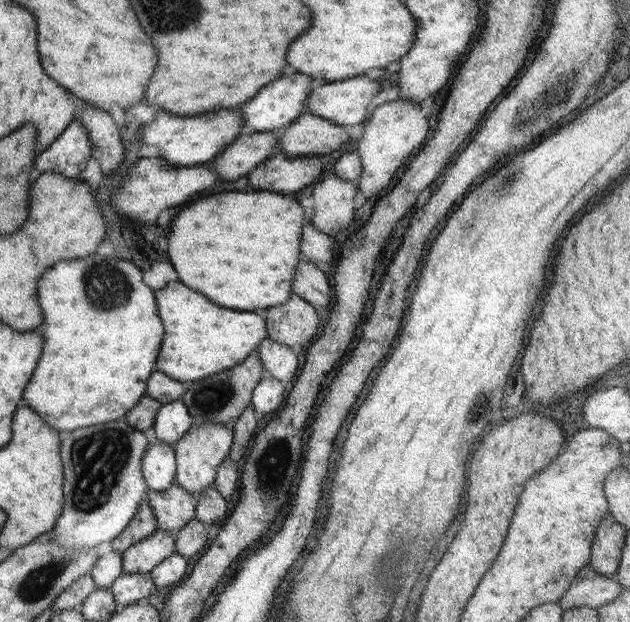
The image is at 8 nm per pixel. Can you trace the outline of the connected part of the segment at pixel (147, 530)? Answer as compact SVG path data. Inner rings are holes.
M145 502L137 510L136 516L129 522L124 532L121 532L118 538L113 541L115 550L123 553L129 546L148 538L158 530L158 523L155 514L149 506L149 502Z

